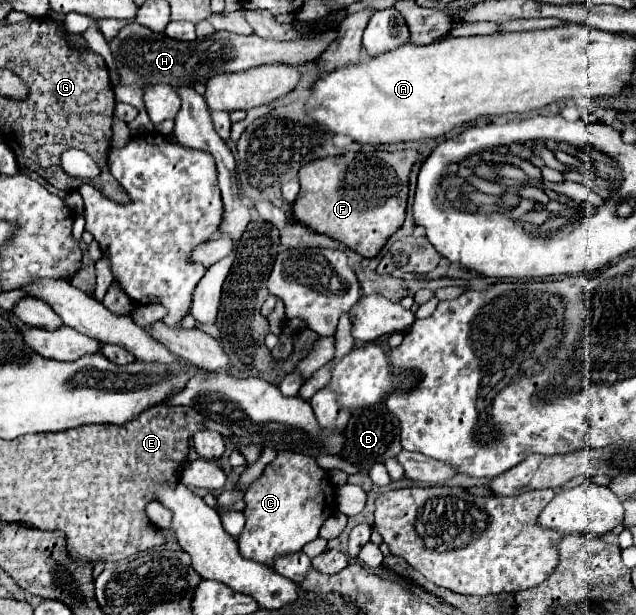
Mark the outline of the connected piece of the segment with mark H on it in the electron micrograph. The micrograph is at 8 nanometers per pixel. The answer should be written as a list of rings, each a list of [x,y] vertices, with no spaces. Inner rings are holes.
[[[128,21],[114,39],[110,39],[110,49],[116,61],[116,69],[120,73],[120,85],[114,87],[116,101],[130,103],[138,109],[138,117],[128,123],[130,135],[136,137],[140,133],[152,131],[150,117],[146,113],[142,95],[146,85],[166,83],[172,87],[192,87],[194,83],[208,83],[214,73],[234,73],[244,71],[248,67],[258,67],[264,63],[304,63],[316,59],[330,43],[336,39],[336,33],[324,33],[318,37],[304,37],[294,41],[266,41],[258,35],[236,35],[230,31],[216,31],[208,37],[196,39],[192,43],[170,39],[164,33],[156,33],[138,21]]]

